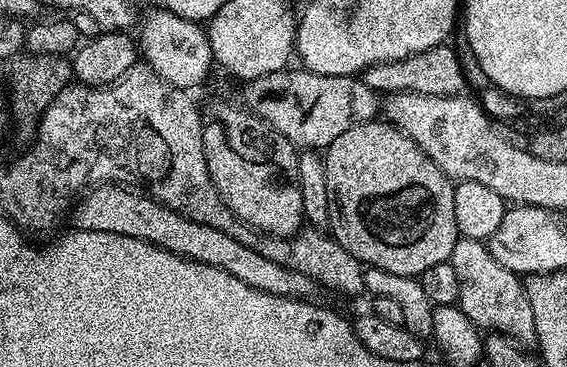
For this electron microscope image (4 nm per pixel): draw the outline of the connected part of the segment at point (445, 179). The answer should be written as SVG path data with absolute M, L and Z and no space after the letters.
M388 121L365 122L347 129L345 133L336 137L335 141L331 141L329 147L324 148L323 158L327 173L328 230L331 232L333 240L339 245L343 245L343 249L347 249L347 253L351 253L351 257L355 257L366 268L378 267L387 273L399 273L414 277L420 277L423 269L431 269L431 265L448 263L459 238L459 232L455 225L455 193L453 192L455 183L448 175L441 172L439 165L435 165L435 161L431 161L431 157L427 157L427 153L423 153L423 149L419 149L419 145L415 145L415 141L411 141L411 137L407 137L399 128L394 127Z

